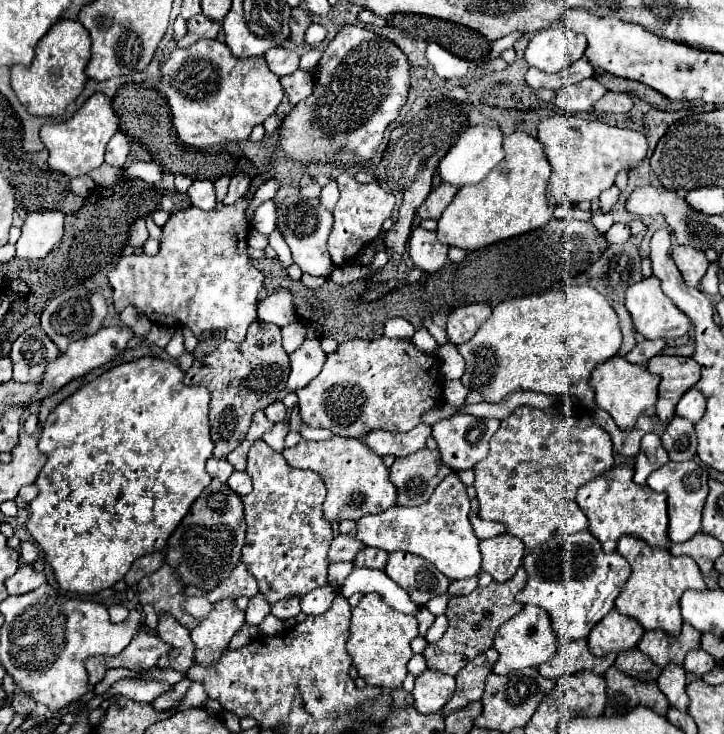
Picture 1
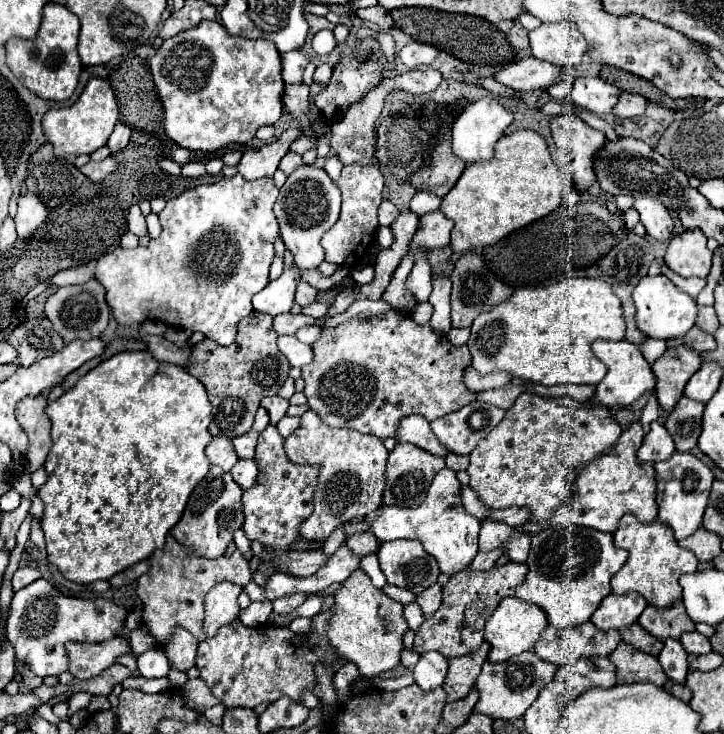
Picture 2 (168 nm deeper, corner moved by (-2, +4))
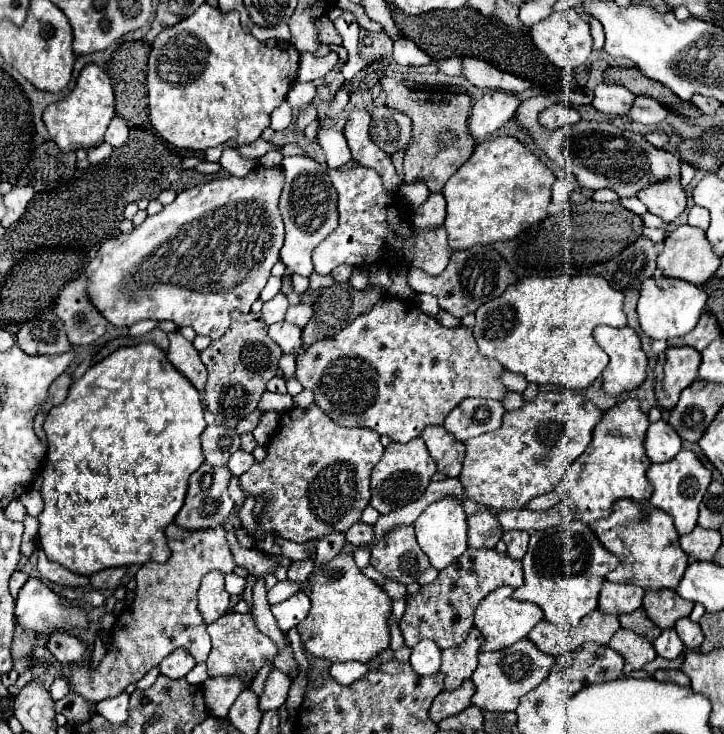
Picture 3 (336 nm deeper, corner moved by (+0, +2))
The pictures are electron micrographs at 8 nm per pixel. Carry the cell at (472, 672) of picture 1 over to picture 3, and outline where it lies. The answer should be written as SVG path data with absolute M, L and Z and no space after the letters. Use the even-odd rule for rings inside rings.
M472 629L468 635L468 641L454 649L442 651L442 667L444 673L444 689L454 691L458 685L462 685L466 679L472 677L472 673L478 667L478 655L482 649L482 635L478 629Z

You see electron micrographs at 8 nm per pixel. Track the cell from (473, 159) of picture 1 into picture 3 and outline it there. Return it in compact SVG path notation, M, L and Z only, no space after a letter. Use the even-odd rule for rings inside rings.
M490 91L484 93L472 107L472 115L468 117L468 135L482 143L484 139L492 137L502 125L506 125L516 109L520 105L520 99L514 93L508 91Z

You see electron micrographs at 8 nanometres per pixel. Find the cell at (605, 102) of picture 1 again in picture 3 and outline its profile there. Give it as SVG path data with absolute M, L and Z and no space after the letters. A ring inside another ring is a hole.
M636 97L628 117L632 121L638 121L638 123L644 123L644 125L654 125L654 123L660 123L664 117L668 115L666 107L660 105L658 101L650 99L650 97Z

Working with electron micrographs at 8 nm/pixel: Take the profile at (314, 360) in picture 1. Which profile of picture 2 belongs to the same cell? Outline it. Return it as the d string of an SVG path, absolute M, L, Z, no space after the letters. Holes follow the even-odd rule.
M280 335L278 337L278 349L288 357L292 367L304 367L314 357L312 347L306 343L300 343L294 335Z

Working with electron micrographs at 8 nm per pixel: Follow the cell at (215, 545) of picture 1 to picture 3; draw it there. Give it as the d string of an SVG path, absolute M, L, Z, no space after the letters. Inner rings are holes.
M202 463L202 467L192 473L190 477L190 485L188 485L188 493L186 493L186 503L180 509L180 513L176 515L176 525L180 525L182 529L216 529L216 525L224 525L228 515L234 509L234 503L228 495L228 483L232 479L232 473L228 471L228 467L212 467L208 463Z

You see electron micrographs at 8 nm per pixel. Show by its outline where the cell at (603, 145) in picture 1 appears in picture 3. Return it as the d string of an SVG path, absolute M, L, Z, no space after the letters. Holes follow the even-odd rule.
M554 105L554 107L548 107L544 109L540 115L538 115L538 121L544 129L548 131L556 131L564 125L576 125L580 121L580 115L576 109L568 107L568 105Z

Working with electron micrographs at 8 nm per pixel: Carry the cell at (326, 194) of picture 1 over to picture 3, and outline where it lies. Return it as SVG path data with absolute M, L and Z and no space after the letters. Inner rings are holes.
M320 127L318 129L318 143L324 149L326 165L330 169L344 167L350 161L350 149L348 149L346 139L344 139L344 135L340 131L328 129L328 127Z

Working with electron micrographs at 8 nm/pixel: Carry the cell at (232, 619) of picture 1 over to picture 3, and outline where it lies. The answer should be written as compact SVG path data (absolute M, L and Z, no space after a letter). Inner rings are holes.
M210 571L198 589L198 609L204 621L210 625L218 617L222 617L230 607L230 593L224 589L224 573Z

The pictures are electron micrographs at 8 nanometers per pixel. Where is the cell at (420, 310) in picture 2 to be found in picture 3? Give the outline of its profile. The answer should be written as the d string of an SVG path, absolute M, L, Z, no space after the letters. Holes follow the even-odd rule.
M416 295L416 303L418 303L418 307L420 307L426 315L430 315L430 317L436 317L438 311L440 311L438 301L436 301L436 297L432 297L432 295Z

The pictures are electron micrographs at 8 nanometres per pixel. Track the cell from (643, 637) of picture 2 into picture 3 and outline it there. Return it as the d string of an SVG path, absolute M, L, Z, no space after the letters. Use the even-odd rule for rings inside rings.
M636 609L634 613L620 615L618 621L620 621L620 627L622 627L622 629L630 629L630 631L634 631L636 635L646 637L648 641L654 641L654 639L660 635L660 629L658 629L652 621L648 621L644 609Z

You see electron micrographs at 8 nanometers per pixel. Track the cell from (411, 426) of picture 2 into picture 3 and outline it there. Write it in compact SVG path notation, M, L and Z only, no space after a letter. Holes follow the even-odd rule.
M428 425L420 435L434 457L438 471L446 473L448 477L458 477L464 463L464 443L456 441L442 425Z

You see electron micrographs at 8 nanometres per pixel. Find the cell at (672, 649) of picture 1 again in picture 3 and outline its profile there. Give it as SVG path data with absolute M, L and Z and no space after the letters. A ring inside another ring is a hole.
M646 591L644 595L644 611L650 621L654 621L660 629L672 629L674 623L682 617L688 617L694 609L692 601L684 601L676 591Z

